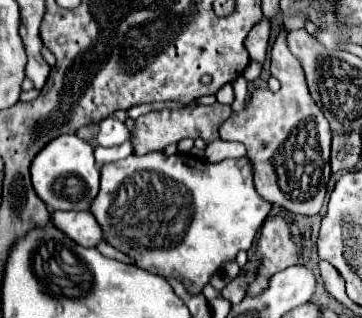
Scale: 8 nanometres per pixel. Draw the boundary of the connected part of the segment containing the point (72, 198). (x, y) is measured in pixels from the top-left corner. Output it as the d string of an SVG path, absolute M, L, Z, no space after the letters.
M77 135L55 137L35 155L31 163L31 181L37 195L51 211L87 211L99 191L99 167L93 159L93 147Z

